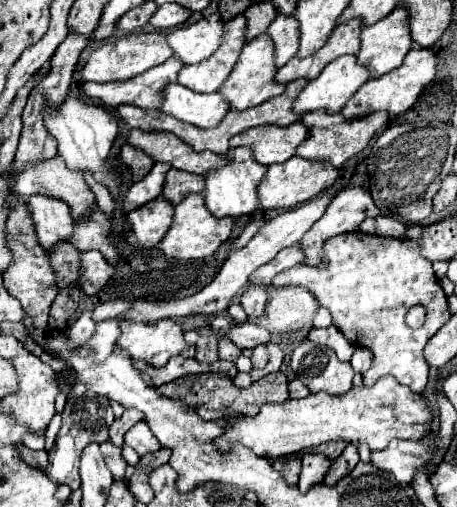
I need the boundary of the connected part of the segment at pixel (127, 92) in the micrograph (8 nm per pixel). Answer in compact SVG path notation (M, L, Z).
M167 59L165 63L151 67L145 75L127 81L113 83L81 83L83 93L103 107L119 107L119 105L135 105L139 109L157 109L161 103L161 87L165 83L173 83L177 79L183 63L177 59Z

